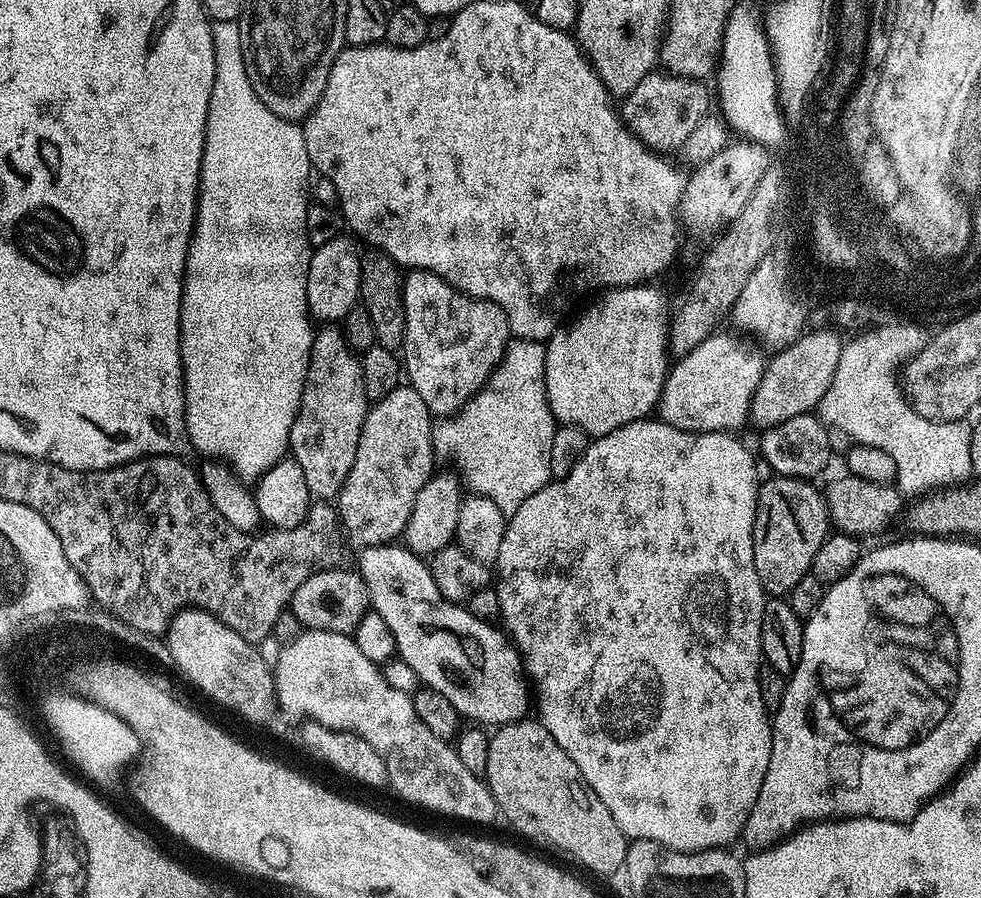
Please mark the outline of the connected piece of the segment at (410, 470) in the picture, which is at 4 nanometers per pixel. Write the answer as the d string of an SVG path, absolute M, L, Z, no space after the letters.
M411 386L385 391L364 419L358 454L344 491L338 497L343 525L364 546L399 541L407 528L418 494L434 475L436 448L432 445L432 411Z

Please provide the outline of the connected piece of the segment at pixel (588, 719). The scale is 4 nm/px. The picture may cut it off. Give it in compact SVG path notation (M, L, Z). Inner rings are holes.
M649 418L649 419L647 419L647 420L635 420L635 421L634 421L634 422L630 422L630 423L629 423L629 424L627 424L627 425L626 425L626 426L622 426L622 427L621 427L621 428L619 428L619 429L618 429L618 430L614 430L614 431L613 431L613 432L611 432L611 433L610 433L610 434L606 434L606 435L605 435L605 436L598 436L598 437L595 437L595 439L593 439L593 440L592 440L592 441L591 441L591 443L592 443L592 445L590 445L590 446L589 446L589 448L588 448L588 449L586 449L586 450L585 450L585 452L584 452L584 453L582 453L582 454L581 454L581 456L580 456L580 461L578 461L578 462L577 462L577 464L576 464L576 465L574 465L574 466L573 466L573 468L572 468L572 469L570 469L570 470L569 470L569 472L568 472L568 473L566 473L566 474L565 474L565 476L564 476L564 477L562 477L562 478L561 478L561 480L556 480L556 479L553 479L553 480L552 480L552 481L551 481L551 482L549 482L549 483L547 483L547 484L545 484L545 486L544 486L544 488L543 488L543 489L542 489L542 490L538 490L538 491L537 491L537 492L535 492L535 494L533 494L533 496L531 496L531 497L530 497L530 498L526 498L526 502L525 502L525 503L524 503L524 504L523 504L523 505L522 505L522 507L521 507L521 508L518 508L518 509L516 509L516 511L515 511L515 512L513 512L513 513L511 513L511 516L510 516L510 519L509 519L509 521L508 521L508 529L507 529L507 530L506 530L506 538L505 538L505 539L504 539L504 542L503 542L503 548L502 548L502 550L501 550L501 551L500 551L500 556L499 556L499 557L498 557L498 559L497 559L497 560L495 560L495 561L494 561L494 564L495 564L495 567L496 567L496 568L497 568L497 569L498 569L498 583L497 583L497 584L496 584L496 585L495 585L495 590L496 590L496 592L497 592L497 596L498 596L498 598L499 598L499 599L500 599L500 614L501 614L501 615L502 615L502 619L503 619L503 618L504 618L504 620L505 620L505 622L506 622L506 623L508 623L508 625L506 625L506 628L507 628L507 631L508 631L508 632L509 632L509 633L510 633L510 636L511 636L511 639L512 639L512 640L513 640L513 641L514 641L514 643L515 643L515 645L516 645L516 647L517 647L517 648L519 648L519 649L520 649L520 655L521 655L521 657L522 657L522 659L523 659L523 661L524 661L524 666L525 666L525 669L526 669L526 672L527 672L527 675L528 675L528 676L529 676L529 677L530 677L530 680L531 680L531 683L532 683L532 684L533 684L533 685L534 685L534 704L535 704L535 707L536 707L536 704L537 704L537 706L538 706L538 707L540 707L540 713L538 713L538 719L539 719L539 721L540 721L540 723L541 723L541 724L544 724L544 725L545 725L545 726L546 726L546 730L550 730L550 734L554 734L554 738L555 738L555 739L556 739L556 741L557 741L557 742L558 742L558 746L562 746L562 750L566 750L566 754L570 754L570 758L574 758L574 762L575 762L575 763L576 763L576 765L577 765L577 766L578 766L578 770L582 770L582 774L583 774L583 775L584 775L584 777L585 777L585 778L586 778L586 780L587 780L587 781L588 781L588 782L590 782L590 786L591 786L591 787L592 787L592 789L593 789L593 790L594 790L594 791L595 791L595 792L596 792L596 793L598 793L598 795L599 795L599 796L601 796L601 797L602 797L602 799L603 799L603 800L604 800L604 801L605 801L605 802L606 802L606 806L607 806L607 807L608 807L608 809L610 809L610 810L611 810L611 812L612 812L612 813L613 813L613 814L614 814L614 818L615 818L615 819L616 819L616 821L617 821L617 822L618 822L618 826L619 826L619 827L620 827L620 828L621 828L621 829L622 829L622 830L623 830L623 831L624 831L624 835L625 835L625 836L627 836L627 837L629 837L629 838L631 838L631 839L632 839L632 840L656 840L656 841L658 841L658 843L659 843L659 844L661 844L661 845L662 845L662 846L666 846L666 847L667 847L667 848L673 848L673 849L674 849L674 850L678 850L678 851L679 851L679 852L706 852L706 851L708 851L708 849L709 849L709 848L724 848L724 847L725 847L725 846L728 846L728 845L731 845L731 844L728 844L728 843L730 843L730 842L731 842L731 840L732 840L732 839L734 839L734 838L735 838L735 836L736 836L736 835L737 835L737 836L738 836L738 837L739 837L739 836L740 836L740 835L741 835L741 833L743 833L743 830L744 830L744 824L745 824L745 822L746 822L746 821L747 821L747 820L748 820L748 819L749 819L749 818L750 818L750 810L754 810L754 802L758 802L758 794L759 794L759 793L760 793L760 791L761 791L761 790L762 790L762 782L763 782L763 781L764 781L764 779L765 779L765 778L766 778L766 770L767 770L767 769L768 769L768 767L769 767L769 766L770 766L770 758L771 758L771 757L772 757L772 734L773 734L773 731L774 731L774 720L773 720L773 717L772 717L772 716L771 716L771 715L770 715L770 709L769 709L769 707L768 707L768 705L767 705L767 704L766 704L766 703L765 703L765 701L764 701L764 698L763 698L763 692L762 692L762 686L761 686L761 685L760 685L760 669L761 669L761 667L762 667L762 661L763 661L763 660L764 660L764 659L765 659L765 656L766 656L766 647L765 647L765 648L764 648L764 611L766 611L766 610L767 610L767 608L768 608L768 600L767 600L767 598L766 598L766 597L764 597L764 588L765 588L765 589L766 589L766 580L765 580L765 577L764 577L764 576L763 576L763 575L762 575L762 573L761 573L761 571L760 571L760 569L759 569L759 567L758 567L758 524L757 524L757 528L756 528L756 507L758 507L758 506L759 506L759 504L760 504L760 507L761 507L761 504L762 504L762 479L761 479L761 480L760 480L760 472L759 472L759 470L758 470L758 469L756 469L756 460L757 460L757 457L756 457L756 456L755 456L755 455L754 455L754 452L753 452L753 456L754 456L754 457L752 457L752 452L751 452L751 450L750 450L750 449L748 449L748 448L747 448L747 446L746 446L746 445L744 445L744 444L743 444L743 442L742 442L742 441L740 441L740 440L735 440L735 439L736 439L736 438L737 438L737 437L736 437L736 436L735 436L735 435L732 435L732 434L729 434L729 433L727 433L727 432L687 432L687 431L686 431L686 430L678 430L678 429L677 429L677 428L675 428L675 427L674 427L674 426L670 426L670 425L669 425L669 424L665 424L665 423L664 423L664 421L663 421L663 420L661 420L661 419L659 419L659 418Z

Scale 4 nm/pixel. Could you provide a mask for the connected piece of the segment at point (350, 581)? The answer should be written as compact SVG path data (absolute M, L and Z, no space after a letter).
M347 567L324 568L315 572L298 590L294 590L290 612L308 630L330 630L331 632L355 633L358 625L363 622L370 611L370 591L359 571L347 572Z

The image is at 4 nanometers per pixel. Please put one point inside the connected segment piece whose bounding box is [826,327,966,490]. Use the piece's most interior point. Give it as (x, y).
(867, 397)

